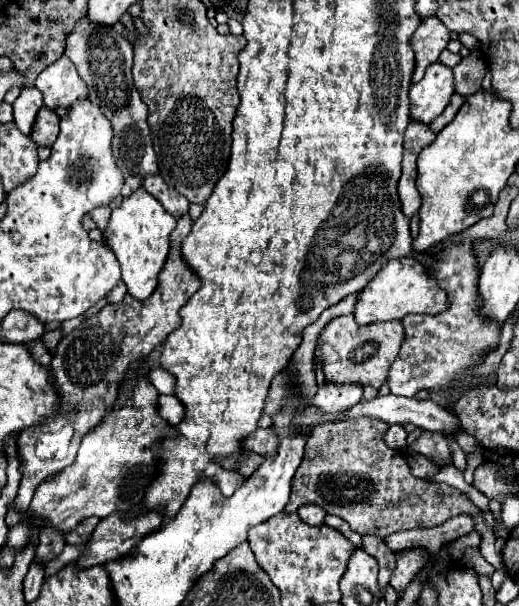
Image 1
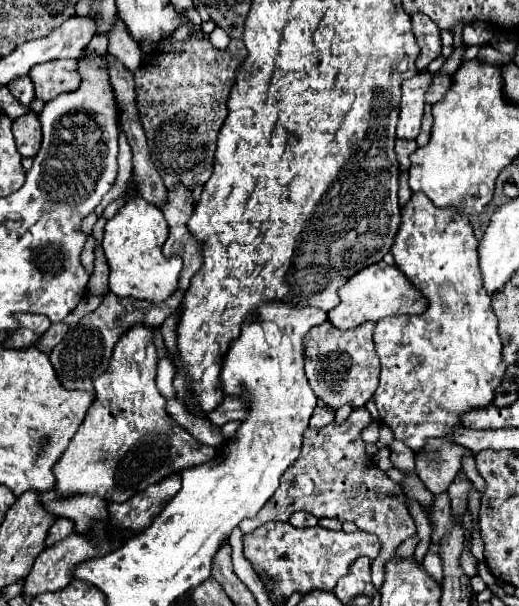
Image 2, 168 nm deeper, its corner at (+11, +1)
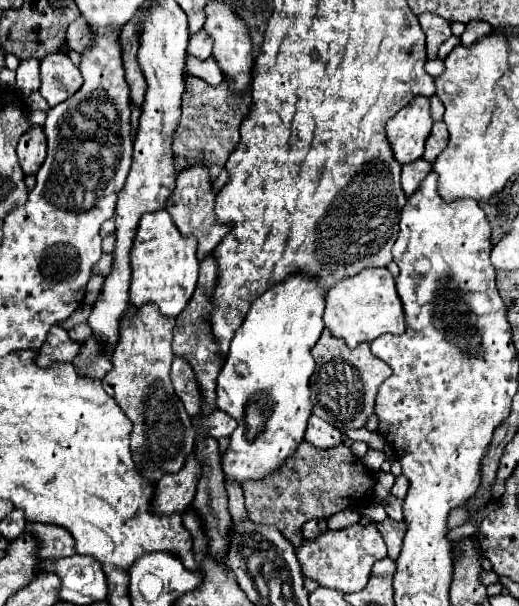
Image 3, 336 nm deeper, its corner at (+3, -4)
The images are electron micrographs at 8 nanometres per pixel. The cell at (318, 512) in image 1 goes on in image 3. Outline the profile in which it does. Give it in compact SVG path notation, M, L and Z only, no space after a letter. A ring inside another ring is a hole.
M308 520L304 526L302 526L302 534L306 536L306 538L310 538L312 540L312 536L316 536L316 534L320 534L320 532L324 532L326 530L326 520Z

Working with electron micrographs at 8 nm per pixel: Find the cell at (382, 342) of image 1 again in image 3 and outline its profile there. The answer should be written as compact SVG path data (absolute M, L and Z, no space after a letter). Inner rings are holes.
M328 330L322 332L320 340L312 348L312 356L316 360L316 370L310 378L314 414L332 420L342 428L364 428L366 420L374 414L374 400L380 384L392 374L392 368L370 352L370 344L362 342L356 348L348 348L348 344L340 338L334 338Z

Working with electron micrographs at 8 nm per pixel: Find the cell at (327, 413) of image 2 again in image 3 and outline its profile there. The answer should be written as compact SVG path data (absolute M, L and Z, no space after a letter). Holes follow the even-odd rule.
M312 416L312 420L308 422L304 440L306 440L306 442L312 442L312 444L318 446L318 448L332 448L332 446L336 446L336 444L342 442L342 434L340 434L340 430L334 428L332 424L324 422L324 420L318 418L318 416Z

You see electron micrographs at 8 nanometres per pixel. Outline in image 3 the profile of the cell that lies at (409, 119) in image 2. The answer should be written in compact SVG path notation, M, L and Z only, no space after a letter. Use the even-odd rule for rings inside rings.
M416 96L400 114L388 122L388 140L400 164L414 162L424 154L424 142L432 130L430 104L426 96Z

